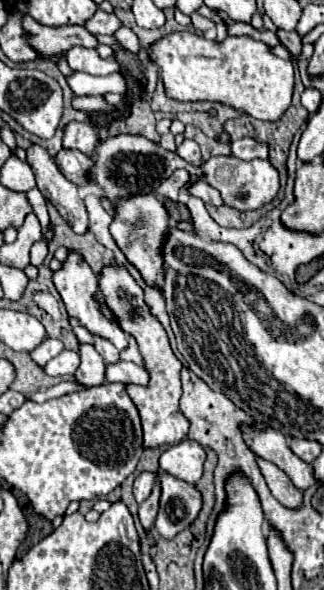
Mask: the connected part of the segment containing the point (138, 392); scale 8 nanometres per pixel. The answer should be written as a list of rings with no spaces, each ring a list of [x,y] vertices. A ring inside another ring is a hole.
[[[124,265],[104,267],[104,271],[100,271],[98,289],[104,295],[104,301],[108,303],[108,309],[112,311],[112,315],[116,315],[116,323],[120,325],[120,329],[136,339],[138,349],[144,357],[144,369],[150,375],[150,381],[146,387],[134,385],[134,383],[126,385],[126,391],[140,413],[144,443],[148,447],[180,443],[188,435],[188,419],[178,407],[180,391],[182,391],[182,387],[180,387],[182,363],[172,353],[172,347],[170,347],[170,341],[168,341],[168,335],[166,335],[162,323],[152,315],[150,307],[146,305],[144,289],[136,283],[136,279],[128,273],[128,269]]]

